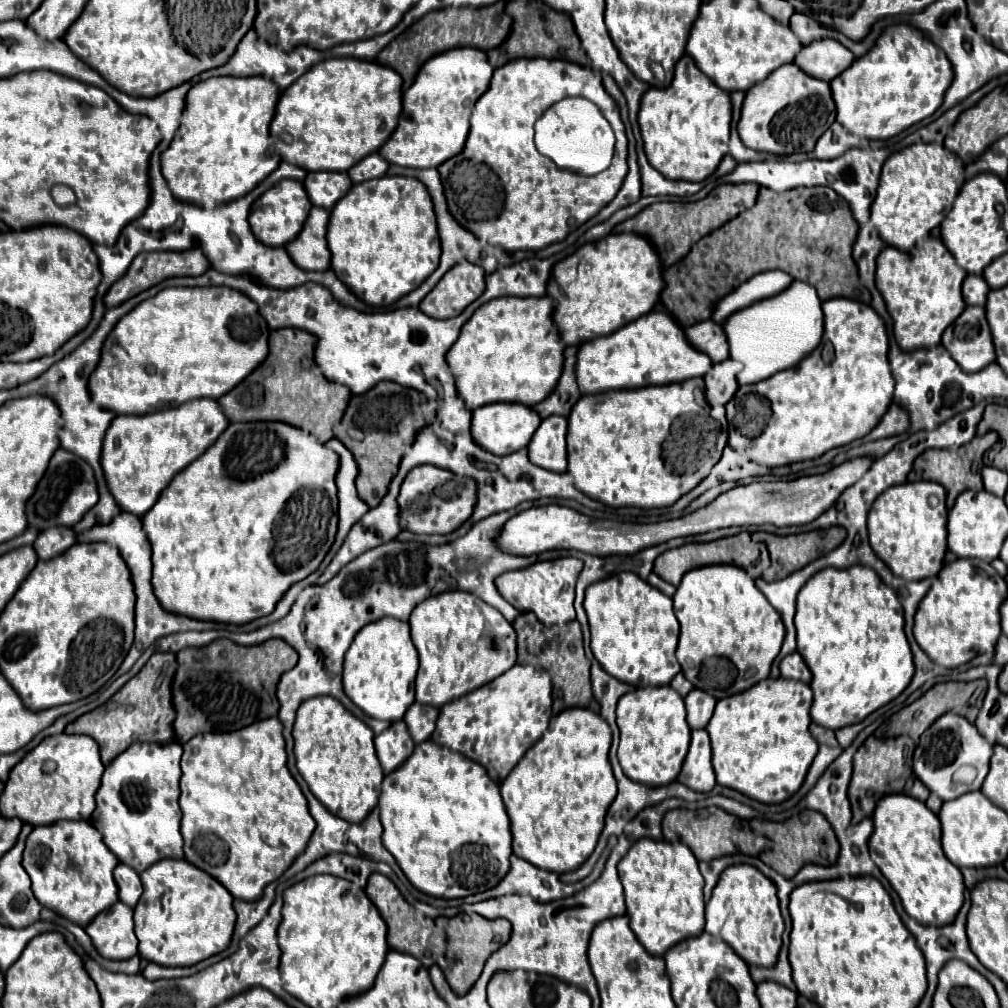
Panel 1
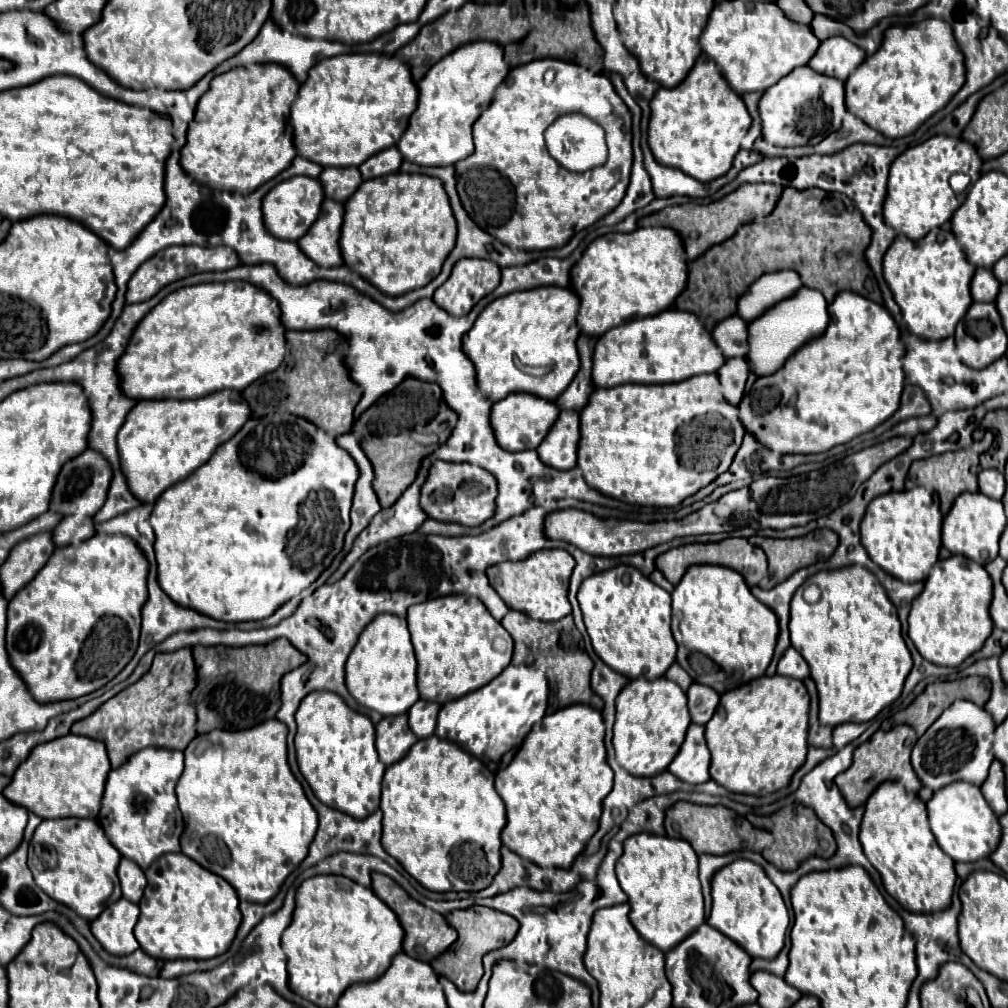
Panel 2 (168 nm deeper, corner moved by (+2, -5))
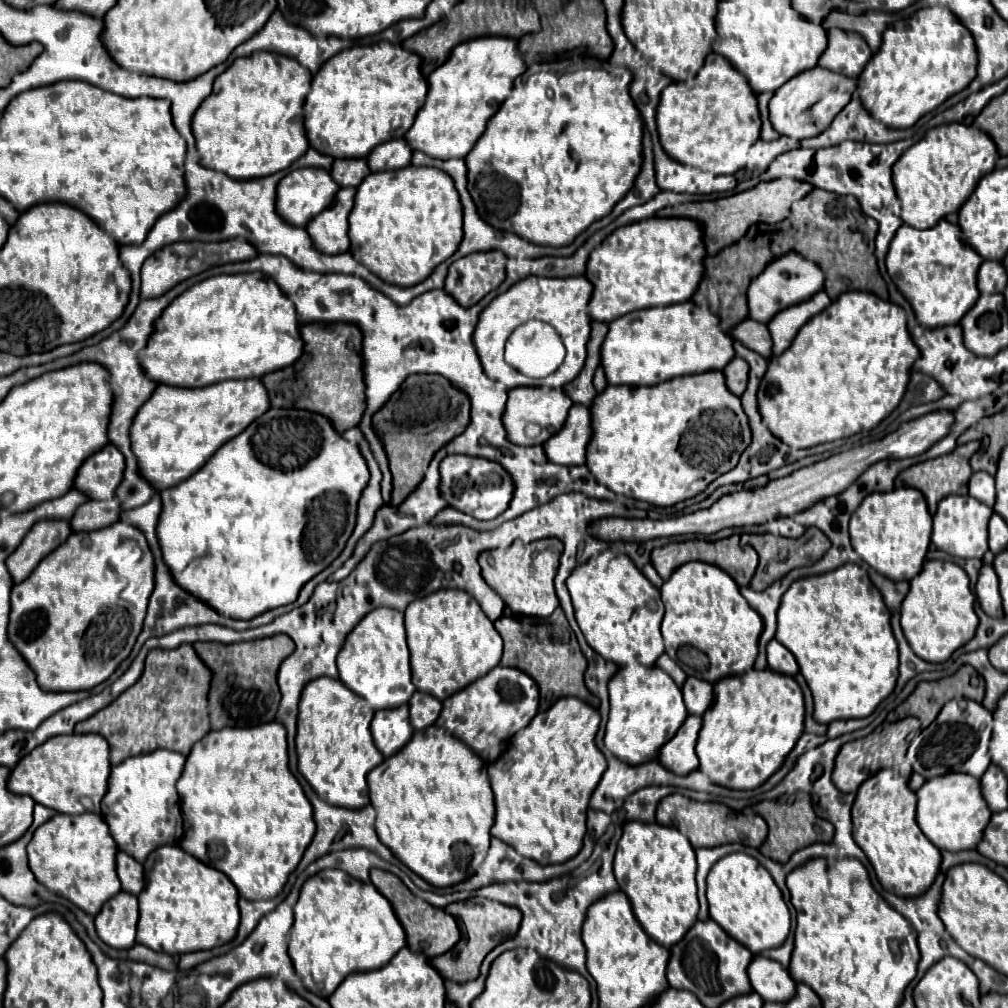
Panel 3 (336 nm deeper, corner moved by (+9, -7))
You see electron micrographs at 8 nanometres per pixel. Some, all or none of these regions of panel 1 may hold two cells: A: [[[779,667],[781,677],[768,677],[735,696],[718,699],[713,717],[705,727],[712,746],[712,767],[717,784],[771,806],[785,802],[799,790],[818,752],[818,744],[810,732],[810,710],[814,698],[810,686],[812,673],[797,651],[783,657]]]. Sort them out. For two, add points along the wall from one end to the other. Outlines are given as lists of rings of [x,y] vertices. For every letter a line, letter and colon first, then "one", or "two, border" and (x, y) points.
A: two, border (781, 677), (802, 680), (809, 684)

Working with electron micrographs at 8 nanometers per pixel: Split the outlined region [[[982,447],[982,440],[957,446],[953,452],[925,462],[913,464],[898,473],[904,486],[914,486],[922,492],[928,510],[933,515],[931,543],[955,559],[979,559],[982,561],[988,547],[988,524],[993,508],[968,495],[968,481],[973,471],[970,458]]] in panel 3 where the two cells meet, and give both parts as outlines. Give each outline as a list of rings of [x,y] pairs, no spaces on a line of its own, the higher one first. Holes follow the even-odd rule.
[[[982,440],[971,441],[962,446],[957,446],[953,452],[938,456],[925,462],[913,464],[898,473],[898,478],[902,480],[904,486],[914,486],[922,492],[927,502],[931,515],[937,512],[939,502],[948,495],[968,495],[968,481],[972,477],[973,471],[970,468],[970,458],[982,447]]]
[[[948,495],[942,499],[937,507],[937,512],[933,514],[933,525],[931,532],[931,543],[937,549],[943,550],[953,556],[955,559],[979,559],[982,561],[988,547],[988,524],[993,508],[989,508],[986,504],[982,504],[979,500],[975,500],[969,495]]]

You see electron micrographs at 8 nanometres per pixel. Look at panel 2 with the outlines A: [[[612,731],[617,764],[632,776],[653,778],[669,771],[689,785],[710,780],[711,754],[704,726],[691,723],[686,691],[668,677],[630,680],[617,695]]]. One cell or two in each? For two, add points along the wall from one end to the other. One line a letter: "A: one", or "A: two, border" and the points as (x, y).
A: two, border (691, 723), (686, 729), (684, 739), (676, 755), (668, 764), (667, 770)

